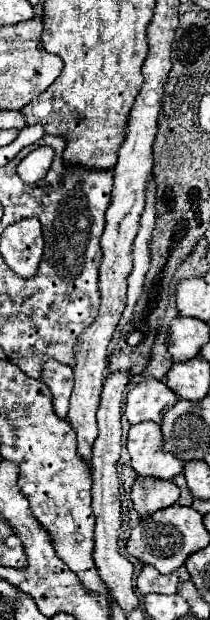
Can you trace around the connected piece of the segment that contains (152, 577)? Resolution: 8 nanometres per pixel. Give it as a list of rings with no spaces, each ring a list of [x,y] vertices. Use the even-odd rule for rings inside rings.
[[[143,565],[141,575],[137,577],[137,589],[139,593],[177,593],[177,585],[181,581],[189,581],[189,573],[185,567],[179,567],[177,571],[169,575],[161,575],[153,565]]]

